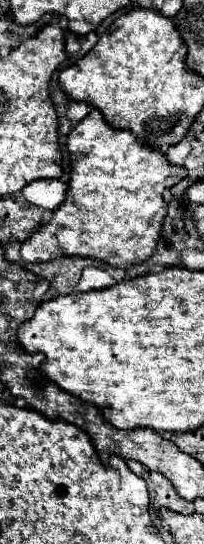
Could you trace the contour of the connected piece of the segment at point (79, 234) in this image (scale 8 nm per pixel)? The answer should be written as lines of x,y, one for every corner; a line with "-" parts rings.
94,109
90,111
68,135
68,151
72,157
72,171
68,181
66,201
52,211
52,219
38,227
36,233
22,245
20,253
26,263
42,263
58,257
94,257
106,261
112,267
128,269
136,263
146,261
154,249
160,235
162,221
166,217
166,203
162,199
164,189
176,185
186,177
186,169
172,165
164,153
158,149
148,149
132,133
124,129
114,129
106,123
104,115

